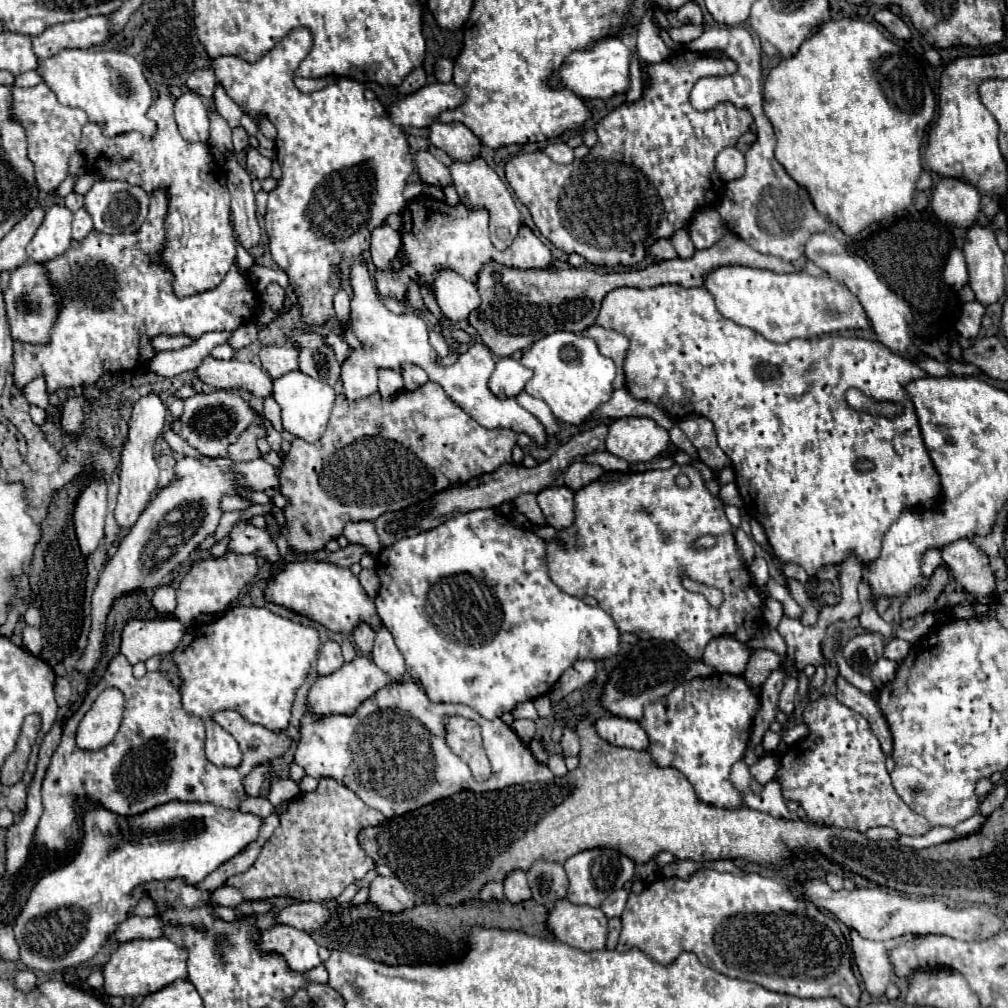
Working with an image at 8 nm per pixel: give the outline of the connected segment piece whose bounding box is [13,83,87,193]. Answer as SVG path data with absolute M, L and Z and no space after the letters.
M39 83L29 89L13 87L13 117L25 127L29 137L29 159L35 165L35 177L41 191L55 191L69 173L69 157L77 151L81 127L87 123L87 115L81 109L61 105L55 93Z

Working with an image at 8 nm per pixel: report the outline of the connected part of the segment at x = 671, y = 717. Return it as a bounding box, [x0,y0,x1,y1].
[641,673,759,809]

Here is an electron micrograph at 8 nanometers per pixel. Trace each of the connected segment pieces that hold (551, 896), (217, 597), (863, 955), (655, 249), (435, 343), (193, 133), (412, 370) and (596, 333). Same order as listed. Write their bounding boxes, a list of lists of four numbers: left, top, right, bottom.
[[527,861,567,905],[175,549,259,623],[851,931,899,997],[649,239,677,261],[429,329,447,357],[175,91,209,143],[401,363,429,391],[581,325,629,389]]

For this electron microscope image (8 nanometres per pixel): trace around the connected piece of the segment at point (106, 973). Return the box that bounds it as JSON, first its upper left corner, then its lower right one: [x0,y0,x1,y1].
[103,937,187,997]

